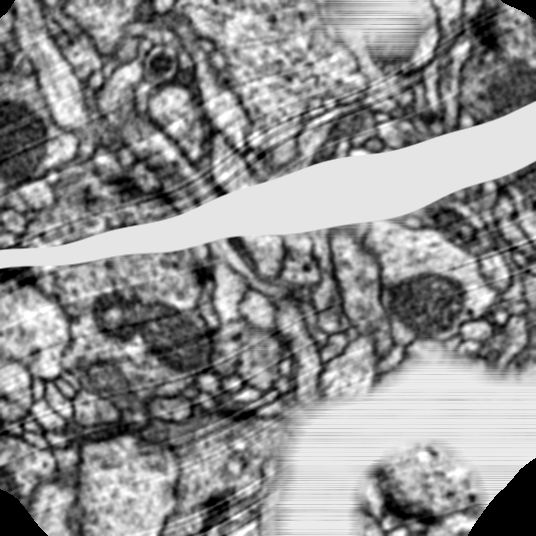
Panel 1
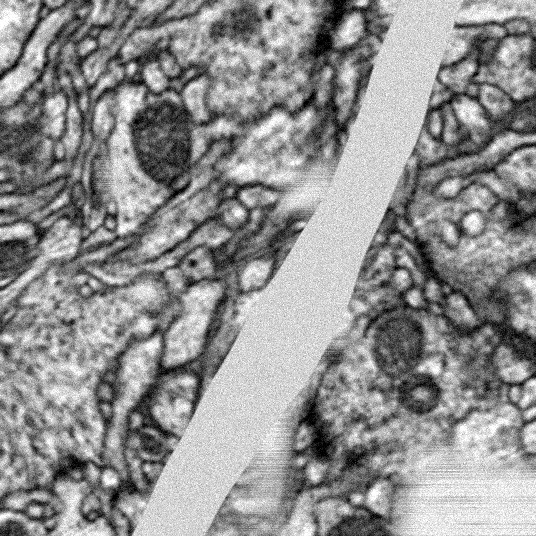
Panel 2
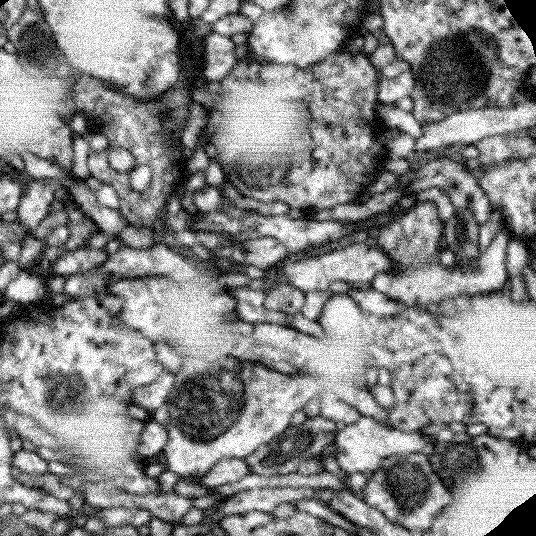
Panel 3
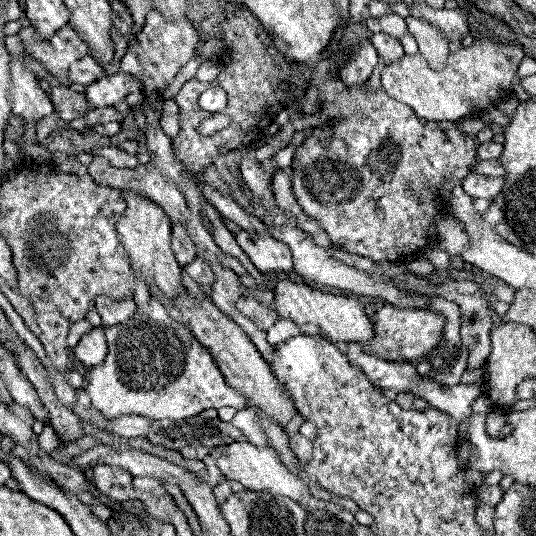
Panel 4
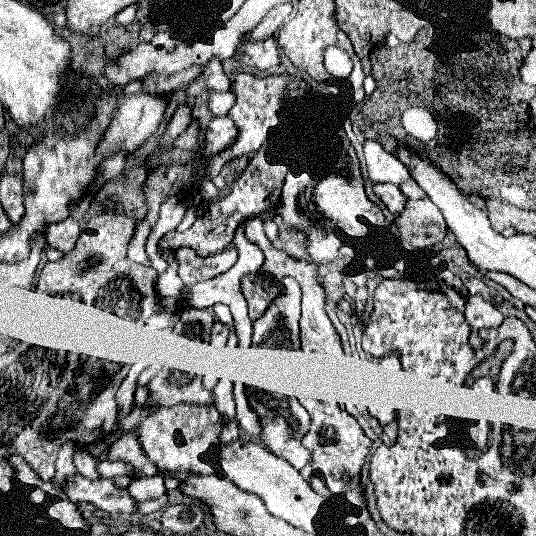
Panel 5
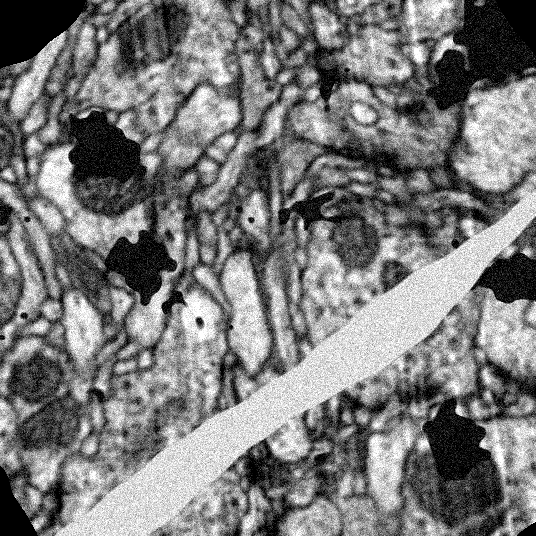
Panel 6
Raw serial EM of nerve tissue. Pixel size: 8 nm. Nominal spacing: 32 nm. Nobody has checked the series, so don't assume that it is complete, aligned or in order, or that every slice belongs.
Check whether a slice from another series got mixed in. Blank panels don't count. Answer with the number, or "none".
5

